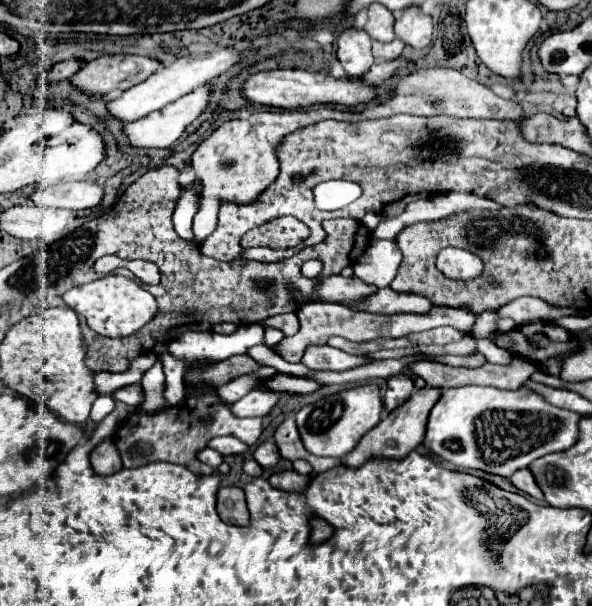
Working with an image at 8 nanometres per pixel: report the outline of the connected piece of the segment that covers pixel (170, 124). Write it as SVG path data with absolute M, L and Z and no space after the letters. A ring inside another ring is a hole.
M199 86L191 94L179 98L177 102L173 102L169 106L165 106L163 110L153 112L149 116L137 120L137 122L125 124L123 134L127 136L127 142L135 148L169 148L181 136L181 132L185 132L185 128L203 112L203 108L207 106L207 100L209 100L209 88Z

